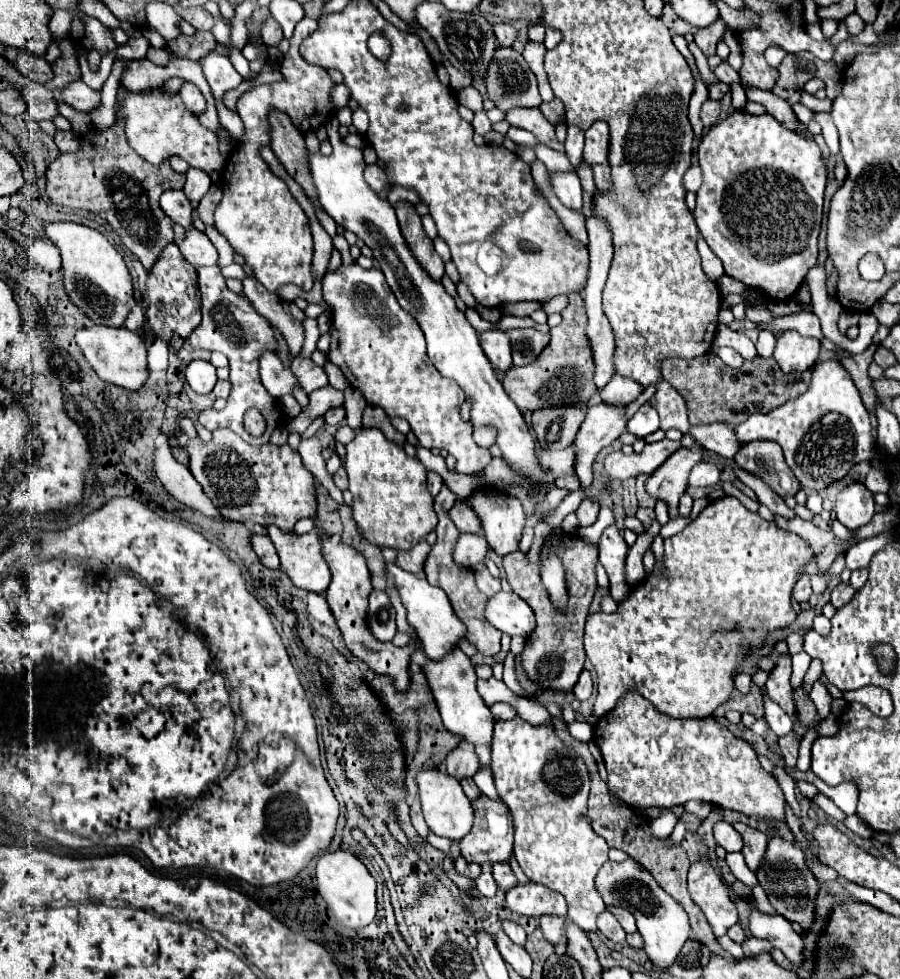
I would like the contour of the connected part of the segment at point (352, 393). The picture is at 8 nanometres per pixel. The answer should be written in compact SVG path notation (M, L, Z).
M352 386L344 391L344 408L346 421L352 429L362 428L362 415L368 403L364 396Z

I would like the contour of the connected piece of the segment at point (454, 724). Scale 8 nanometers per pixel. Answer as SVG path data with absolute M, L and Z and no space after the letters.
M454 649L452 653L448 653L442 661L426 661L424 665L424 675L428 679L428 685L434 693L436 705L440 709L442 721L446 725L446 729L450 733L460 735L462 739L468 739L470 743L474 743L476 747L476 755L480 759L480 767L490 765L490 741L492 741L492 727L494 727L494 719L492 713L488 709L488 705L484 703L484 699L480 697L480 693L476 691L476 673L474 673L474 665L470 663L470 659L462 653L462 649Z

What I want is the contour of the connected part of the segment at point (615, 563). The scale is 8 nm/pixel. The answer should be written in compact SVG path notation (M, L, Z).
M610 525L602 533L598 549L600 549L600 563L606 569L608 579L610 579L610 595L614 601L620 603L622 597L626 597L626 593L630 591L626 583L626 573L624 573L628 545L616 525Z

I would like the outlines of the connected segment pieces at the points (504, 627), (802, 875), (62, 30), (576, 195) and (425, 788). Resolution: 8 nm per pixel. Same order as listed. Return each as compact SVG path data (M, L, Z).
M502 591L496 597L492 597L486 607L486 619L496 629L512 637L520 635L526 639L532 633L532 629L536 629L532 607L524 599L520 599L516 593Z
M772 837L768 841L768 849L764 855L764 863L760 863L760 871L756 871L762 889L766 891L772 907L792 923L798 923L802 929L810 929L814 923L816 895L818 883L812 871L806 867L804 853L790 841L782 837Z
M57 10L49 23L49 29L56 42L64 39L71 28L73 13L68 10Z
M550 173L552 189L558 195L560 203L568 209L582 211L582 187L576 173Z
M438 769L418 773L416 781L418 781L418 787L420 787L422 813L424 813L428 827L440 837L460 841L468 833L468 829L472 827L472 817L474 817L474 811L470 807L470 799L462 791L460 783L454 777L450 777L448 773L442 773Z

